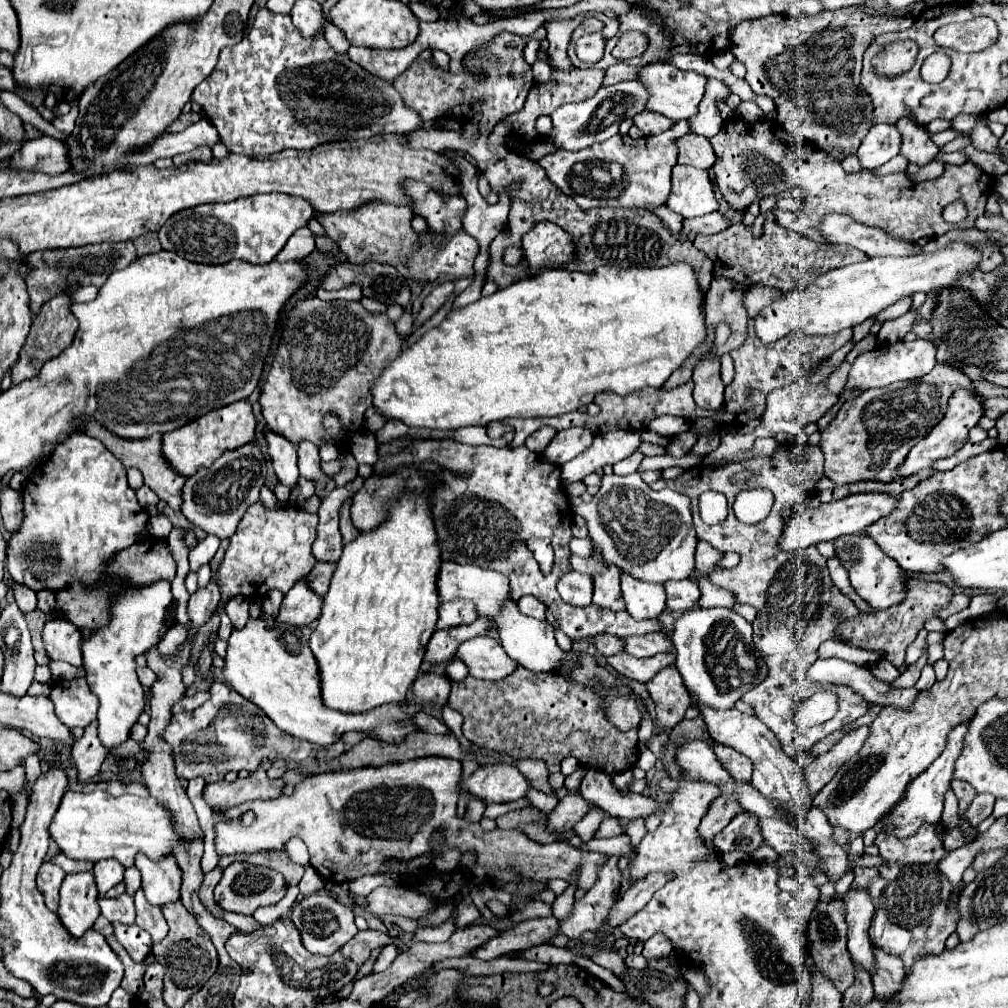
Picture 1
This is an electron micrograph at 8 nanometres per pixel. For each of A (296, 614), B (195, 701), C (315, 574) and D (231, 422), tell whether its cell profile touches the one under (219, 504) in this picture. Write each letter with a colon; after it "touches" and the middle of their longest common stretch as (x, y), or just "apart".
A: apart
B: apart
C: apart
D: touches (220, 457)

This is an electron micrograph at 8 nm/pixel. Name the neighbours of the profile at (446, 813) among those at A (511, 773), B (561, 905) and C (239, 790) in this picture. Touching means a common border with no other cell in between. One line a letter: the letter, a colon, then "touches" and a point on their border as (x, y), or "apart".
A: touches (459, 786)
B: touches (575, 881)
C: touches (250, 800)

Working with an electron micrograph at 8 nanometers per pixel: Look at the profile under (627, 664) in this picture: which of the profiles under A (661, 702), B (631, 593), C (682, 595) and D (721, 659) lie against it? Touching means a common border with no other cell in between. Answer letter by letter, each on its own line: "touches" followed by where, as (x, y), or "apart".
A: touches (657, 672)
B: apart
C: apart
D: touches (674, 657)

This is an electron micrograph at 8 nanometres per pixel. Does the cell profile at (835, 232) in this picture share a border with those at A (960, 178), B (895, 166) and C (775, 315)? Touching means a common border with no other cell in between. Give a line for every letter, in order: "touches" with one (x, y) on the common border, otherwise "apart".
A: touches (865, 225)
B: apart
C: touches (890, 256)

